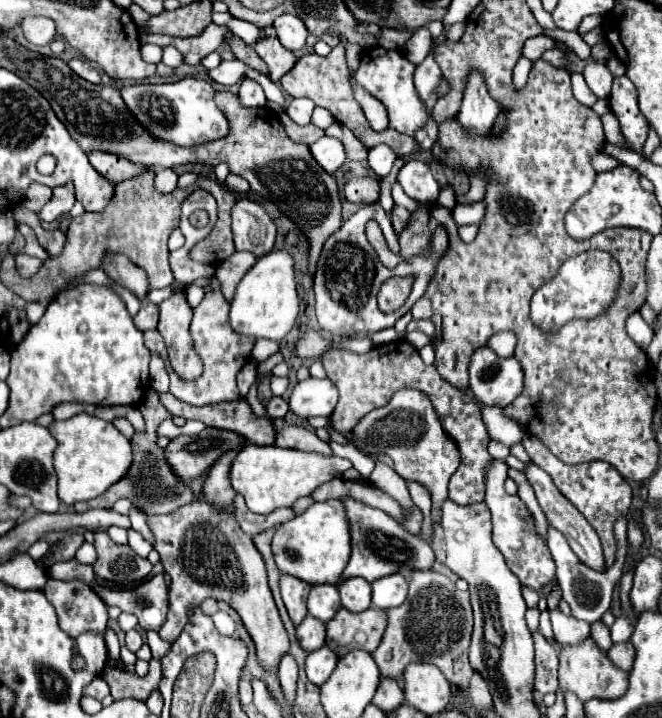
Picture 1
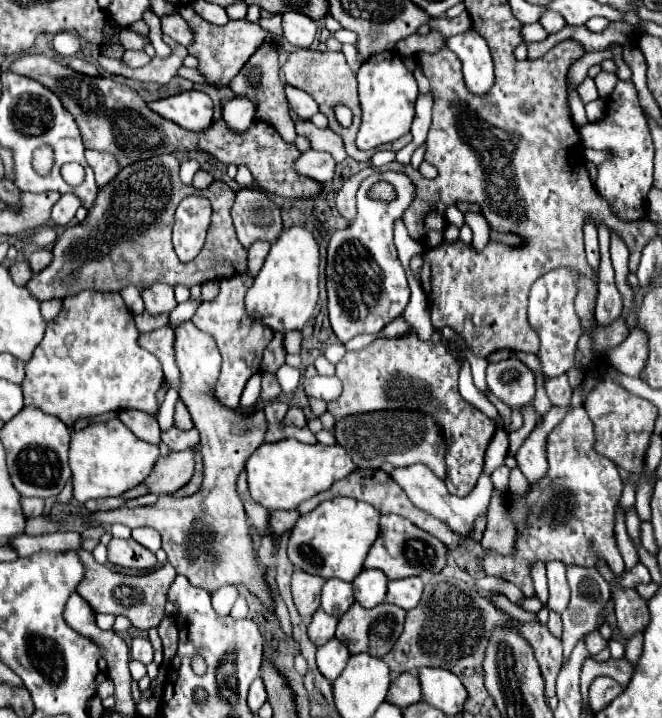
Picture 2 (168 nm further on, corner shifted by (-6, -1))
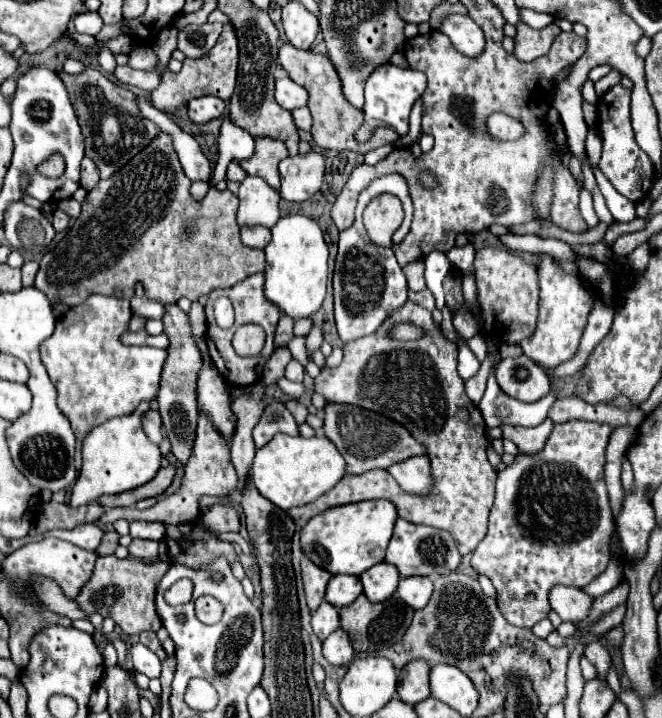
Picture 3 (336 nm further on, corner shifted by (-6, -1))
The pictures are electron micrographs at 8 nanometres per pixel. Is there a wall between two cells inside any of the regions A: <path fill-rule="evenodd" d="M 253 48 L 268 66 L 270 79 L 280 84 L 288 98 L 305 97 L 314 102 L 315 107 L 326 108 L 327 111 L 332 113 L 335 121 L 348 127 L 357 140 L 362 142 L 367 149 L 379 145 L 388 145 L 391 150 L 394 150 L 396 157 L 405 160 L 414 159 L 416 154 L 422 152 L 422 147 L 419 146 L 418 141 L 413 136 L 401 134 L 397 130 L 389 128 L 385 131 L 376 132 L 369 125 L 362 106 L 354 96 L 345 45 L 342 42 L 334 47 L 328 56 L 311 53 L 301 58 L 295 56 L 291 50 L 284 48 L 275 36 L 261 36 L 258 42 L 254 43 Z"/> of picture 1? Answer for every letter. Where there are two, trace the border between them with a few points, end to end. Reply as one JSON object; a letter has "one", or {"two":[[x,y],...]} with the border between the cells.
{"A":{"two":[[299,58],[278,81],[279,83]]}}

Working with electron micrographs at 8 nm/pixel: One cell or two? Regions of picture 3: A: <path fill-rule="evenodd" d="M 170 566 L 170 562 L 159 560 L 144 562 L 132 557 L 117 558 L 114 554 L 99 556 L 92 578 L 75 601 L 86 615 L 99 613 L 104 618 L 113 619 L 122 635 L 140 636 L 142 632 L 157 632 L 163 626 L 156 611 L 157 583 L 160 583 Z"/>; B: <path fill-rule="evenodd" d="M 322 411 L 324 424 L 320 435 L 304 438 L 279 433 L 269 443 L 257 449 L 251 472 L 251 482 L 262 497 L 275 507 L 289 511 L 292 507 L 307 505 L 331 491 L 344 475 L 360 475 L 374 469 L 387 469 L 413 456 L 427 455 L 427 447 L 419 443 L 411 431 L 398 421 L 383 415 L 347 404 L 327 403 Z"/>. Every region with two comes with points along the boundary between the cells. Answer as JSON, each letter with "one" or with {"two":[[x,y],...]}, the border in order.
{"A":"one","B":{"two":[[322,434],[331,442],[343,458],[346,474]]}}

